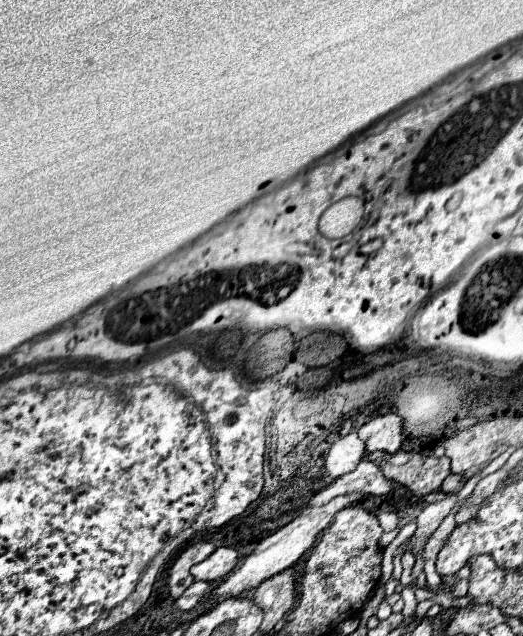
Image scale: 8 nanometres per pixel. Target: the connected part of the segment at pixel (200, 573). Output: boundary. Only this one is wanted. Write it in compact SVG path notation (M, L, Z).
M222 546L214 554L210 554L206 560L192 566L192 576L194 580L212 582L212 580L224 578L236 566L236 562L238 562L238 552L234 548Z

